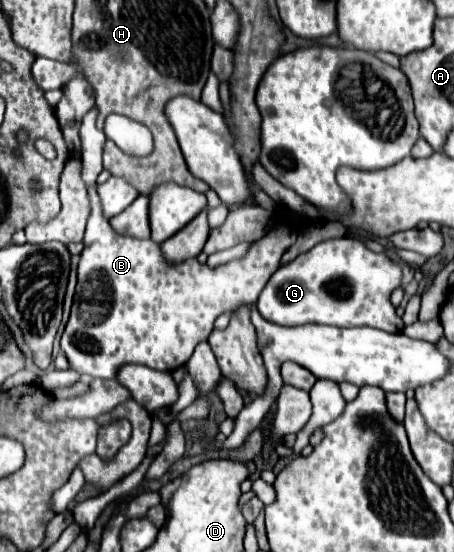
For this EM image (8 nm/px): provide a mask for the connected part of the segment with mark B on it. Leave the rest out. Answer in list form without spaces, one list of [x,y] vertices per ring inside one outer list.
[[[86,184],[86,188],[90,200],[90,216],[86,224],[84,250],[78,264],[74,312],[70,312],[70,320],[62,334],[62,352],[66,354],[72,370],[46,372],[38,384],[46,390],[50,384],[70,386],[80,378],[80,374],[90,374],[96,380],[90,382],[88,390],[82,396],[66,400],[52,398],[48,404],[42,404],[36,414],[44,422],[60,422],[66,418],[84,420],[96,418],[100,414],[96,418],[98,426],[108,426],[114,420],[128,418],[132,424],[132,438],[110,460],[104,460],[98,454],[84,456],[78,462],[78,468],[72,472],[70,480],[52,496],[52,508],[56,514],[64,512],[76,500],[84,488],[84,478],[90,486],[104,492],[128,476],[132,470],[136,470],[146,456],[152,418],[146,408],[130,398],[130,392],[120,382],[114,382],[118,370],[124,364],[144,364],[148,368],[168,372],[184,366],[190,360],[196,344],[210,336],[214,320],[222,312],[258,300],[268,278],[278,270],[282,254],[298,238],[292,226],[278,222],[264,238],[250,244],[246,256],[230,260],[222,266],[208,268],[196,258],[188,258],[184,262],[168,262],[160,250],[160,244],[154,240],[136,240],[134,236],[114,232],[110,220],[100,208],[100,196],[96,192],[98,186]]]

